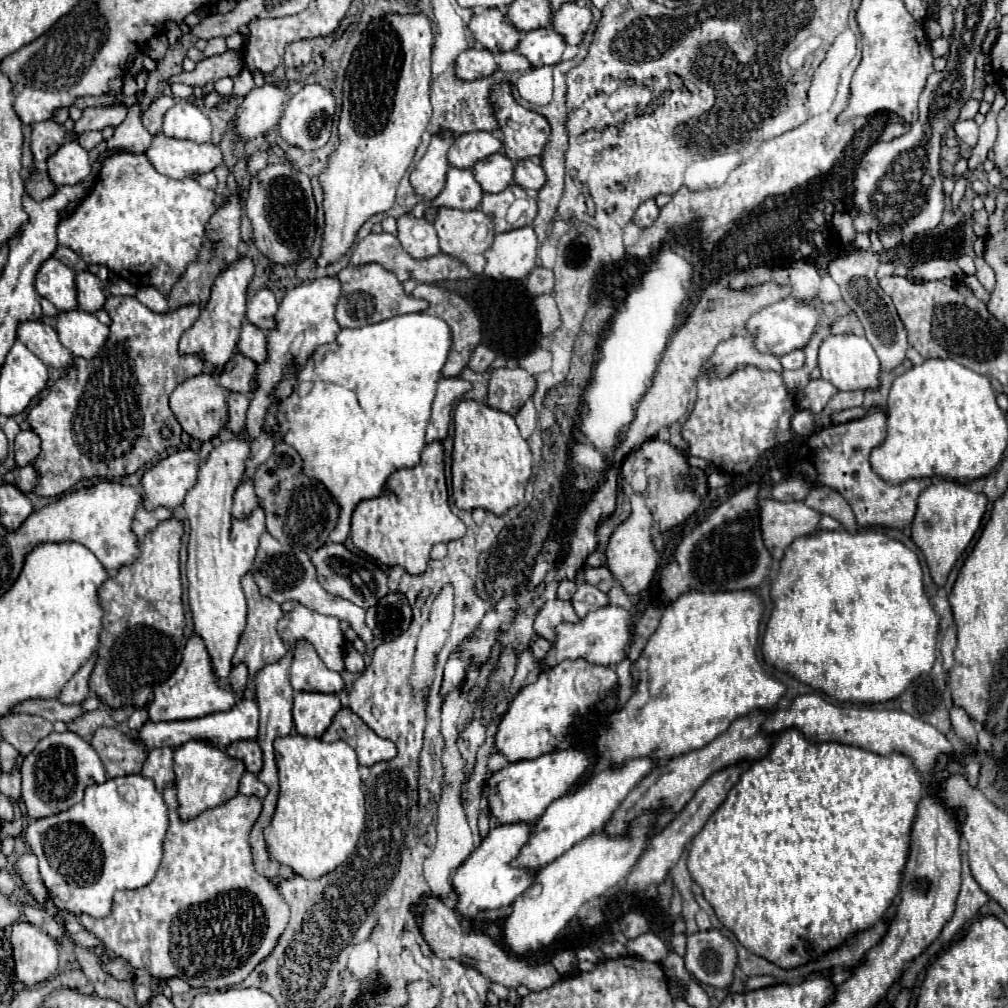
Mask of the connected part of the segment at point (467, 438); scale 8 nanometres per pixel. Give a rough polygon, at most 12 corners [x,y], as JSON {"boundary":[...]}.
{"boundary":[[454,409],[452,497],[504,515],[524,499],[532,453],[514,417]]}

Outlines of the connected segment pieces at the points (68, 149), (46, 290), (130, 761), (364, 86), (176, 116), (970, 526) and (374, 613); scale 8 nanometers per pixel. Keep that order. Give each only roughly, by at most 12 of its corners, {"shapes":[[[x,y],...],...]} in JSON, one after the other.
{"shapes":[[[66,141],[50,159],[56,187],[92,173],[88,151]],[[50,257],[36,273],[36,291],[58,307],[78,307],[74,271]],[[100,727],[90,745],[108,777],[138,775],[148,755],[142,741]],[[374,19],[320,173],[316,265],[394,205],[430,123],[434,25]],[[188,101],[166,111],[166,137],[208,143],[208,115]],[[942,479],[918,497],[912,541],[938,587],[988,497]],[[390,593],[366,611],[372,633],[384,641],[402,635],[412,609]]]}

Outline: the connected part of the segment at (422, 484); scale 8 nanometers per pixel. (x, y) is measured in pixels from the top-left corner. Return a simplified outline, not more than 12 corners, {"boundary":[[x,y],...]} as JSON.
{"boundary":[[442,445],[390,475],[352,515],[352,543],[422,575],[466,533],[450,511]]}

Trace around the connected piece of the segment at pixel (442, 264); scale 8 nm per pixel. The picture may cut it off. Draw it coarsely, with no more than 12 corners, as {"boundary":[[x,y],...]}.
{"boundary":[[390,233],[362,239],[350,265],[378,263],[398,281],[434,283],[472,273],[450,255],[410,257]]}

